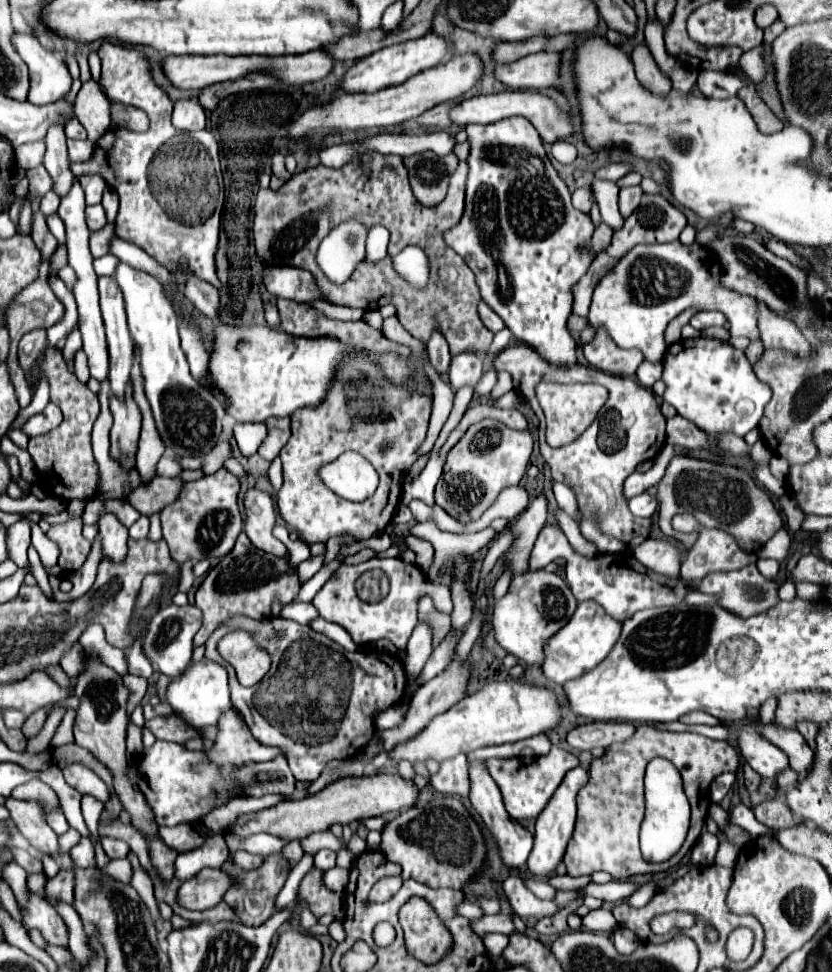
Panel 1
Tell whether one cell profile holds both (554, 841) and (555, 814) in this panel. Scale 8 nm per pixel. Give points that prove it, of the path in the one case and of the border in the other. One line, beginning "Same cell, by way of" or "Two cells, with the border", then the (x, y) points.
Same cell, by way of (555, 826)

